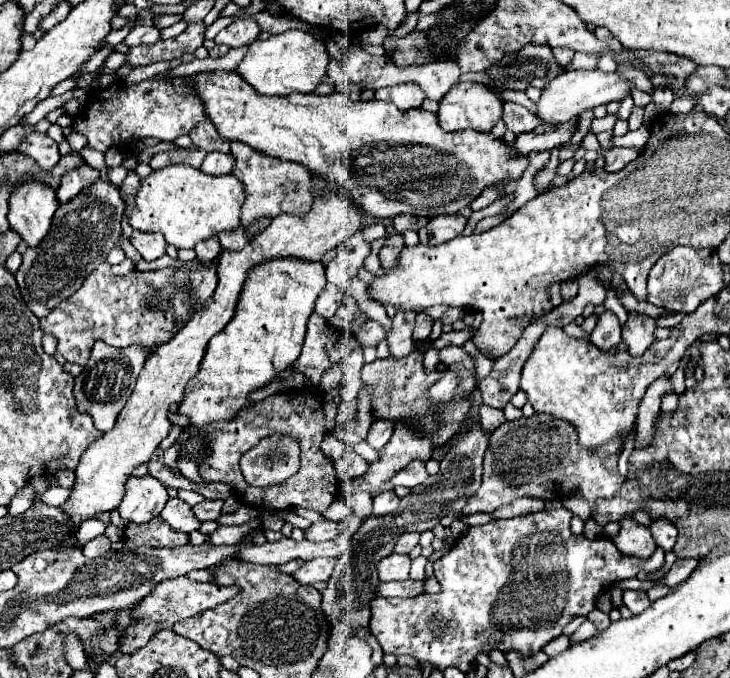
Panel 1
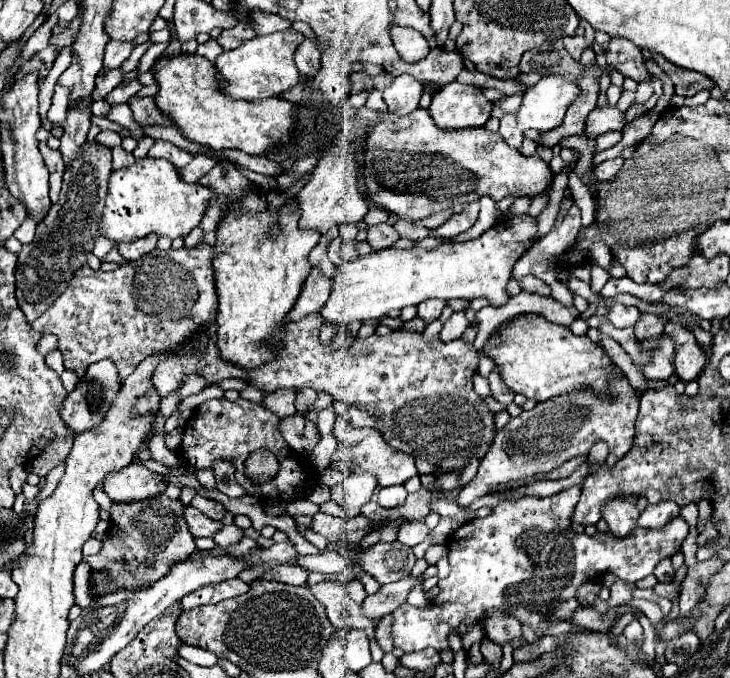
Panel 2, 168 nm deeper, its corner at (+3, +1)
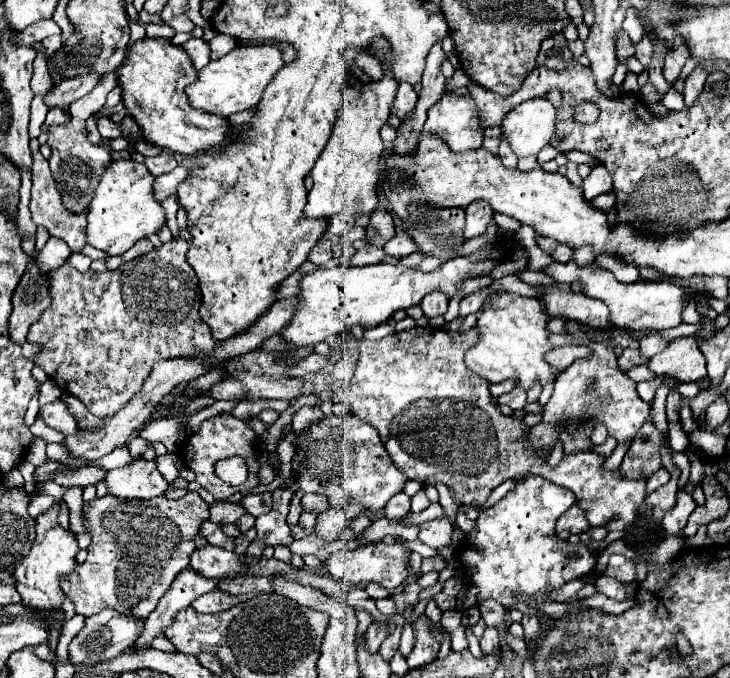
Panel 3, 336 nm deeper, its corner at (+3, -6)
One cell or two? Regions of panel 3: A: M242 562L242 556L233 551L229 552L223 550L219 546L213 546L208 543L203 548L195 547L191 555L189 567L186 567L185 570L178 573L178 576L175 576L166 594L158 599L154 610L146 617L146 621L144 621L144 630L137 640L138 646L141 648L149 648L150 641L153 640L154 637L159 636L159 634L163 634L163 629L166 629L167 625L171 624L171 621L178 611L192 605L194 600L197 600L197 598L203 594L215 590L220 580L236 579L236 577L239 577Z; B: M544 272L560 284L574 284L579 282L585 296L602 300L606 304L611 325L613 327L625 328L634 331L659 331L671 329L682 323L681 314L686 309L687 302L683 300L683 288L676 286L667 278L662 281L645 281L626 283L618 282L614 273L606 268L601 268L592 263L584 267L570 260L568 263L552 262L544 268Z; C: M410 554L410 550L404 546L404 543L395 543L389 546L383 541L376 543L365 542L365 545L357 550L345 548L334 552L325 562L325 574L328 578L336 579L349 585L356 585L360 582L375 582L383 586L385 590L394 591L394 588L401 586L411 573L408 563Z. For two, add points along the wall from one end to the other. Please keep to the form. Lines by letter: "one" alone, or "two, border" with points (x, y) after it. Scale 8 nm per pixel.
A: two, border (189, 567), (207, 578), (214, 577), (219, 580)
B: one
C: one

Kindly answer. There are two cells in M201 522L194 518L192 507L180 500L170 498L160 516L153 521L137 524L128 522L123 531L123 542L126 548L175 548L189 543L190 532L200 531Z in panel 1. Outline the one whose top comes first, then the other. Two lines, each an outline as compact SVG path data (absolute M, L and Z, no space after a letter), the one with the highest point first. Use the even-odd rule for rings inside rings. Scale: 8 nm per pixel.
M179 497L170 498L161 511L160 516L173 527L173 530L184 532L184 534L189 534L194 530L200 531L202 524L197 521L197 518L194 518L192 507L180 500Z
M161 516L153 518L153 521L137 524L128 522L123 531L123 542L126 548L138 548L147 546L149 548L175 548L185 546L189 543L188 534L173 530Z

